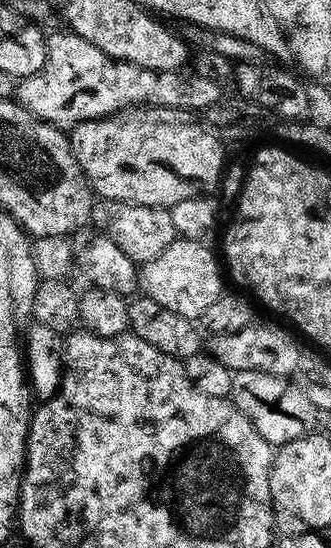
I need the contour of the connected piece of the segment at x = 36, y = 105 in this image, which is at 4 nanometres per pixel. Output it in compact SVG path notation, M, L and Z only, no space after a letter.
M61 31L46 36L44 66L36 74L17 81L16 99L32 115L63 130L128 108L175 108L198 114L223 99L223 85L217 79L197 74L185 76L187 73L182 70L164 72L161 68L141 68L129 60L114 60L104 50L96 50L92 42L84 42L75 32Z

